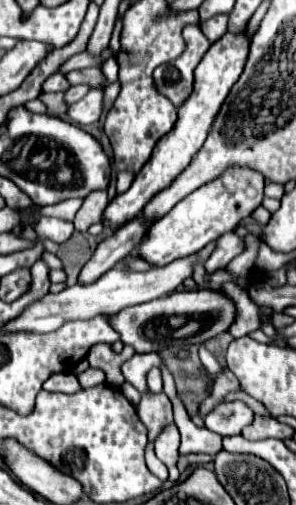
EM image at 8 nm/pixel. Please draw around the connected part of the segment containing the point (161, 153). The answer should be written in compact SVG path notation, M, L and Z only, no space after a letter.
M225 33L219 41L215 41L209 51L205 53L205 57L201 59L201 63L195 69L195 85L193 85L193 93L189 95L189 99L179 107L179 119L175 123L175 127L157 141L151 159L141 167L141 171L135 175L131 187L121 193L115 195L111 199L111 203L107 205L105 213L103 213L103 227L115 231L119 225L125 225L127 221L135 219L137 215L141 215L145 203L149 203L153 199L153 195L157 195L161 189L167 189L175 177L179 177L189 161L193 159L193 155L201 149L225 97L229 95L233 81L237 81L237 77L241 75L241 69L247 61L247 53L249 53L249 39L245 37L245 33L241 35L231 35Z

